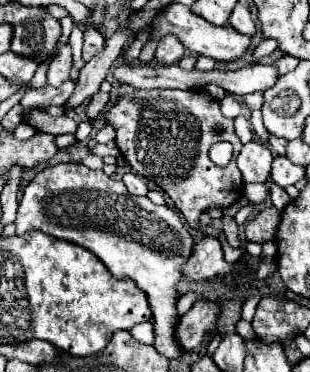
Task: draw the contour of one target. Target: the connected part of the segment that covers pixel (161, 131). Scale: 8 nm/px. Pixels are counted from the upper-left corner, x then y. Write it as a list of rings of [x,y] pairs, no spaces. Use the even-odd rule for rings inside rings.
[[[153,89],[153,91],[133,91],[131,95],[121,95],[115,105],[109,107],[105,113],[105,123],[115,129],[115,143],[127,163],[133,167],[135,173],[159,185],[175,203],[179,213],[187,219],[187,223],[197,229],[199,215],[209,207],[229,207],[243,195],[243,179],[235,165],[235,159],[241,151],[241,141],[235,135],[233,119],[223,117],[219,109],[219,101],[207,93],[199,93],[199,89],[179,91],[179,89]],[[213,123],[223,123],[223,133],[213,133]],[[217,141],[229,141],[233,145],[233,155],[227,167],[217,167],[209,159],[209,147]]]

